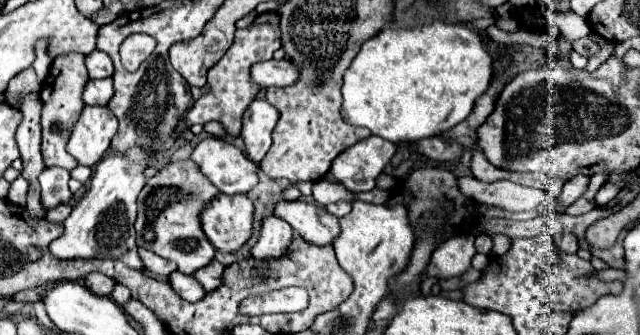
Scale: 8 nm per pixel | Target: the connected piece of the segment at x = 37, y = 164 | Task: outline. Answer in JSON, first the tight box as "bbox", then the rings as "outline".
{"bbox":[16,94,44,186],"outline":[[[28,94],[20,106],[24,120],[20,122],[16,132],[20,158],[24,162],[22,176],[30,182],[30,186],[40,186],[38,176],[44,170],[44,162],[40,154],[40,108],[42,102],[38,94]]]}

